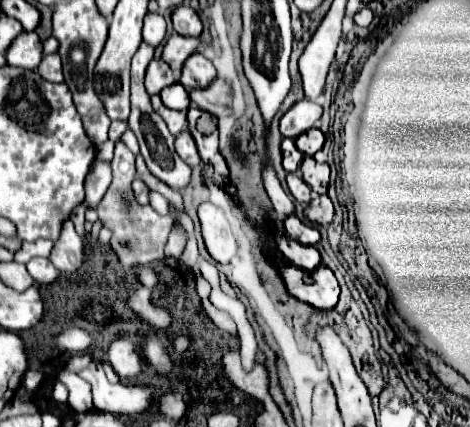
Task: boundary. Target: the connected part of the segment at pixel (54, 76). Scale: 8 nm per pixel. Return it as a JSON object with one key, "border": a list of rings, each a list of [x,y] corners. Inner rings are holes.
{"border":[[[49,54],[43,58],[43,62],[39,64],[37,72],[49,80],[49,82],[63,82],[63,72],[61,72],[61,62],[57,54]]]}

